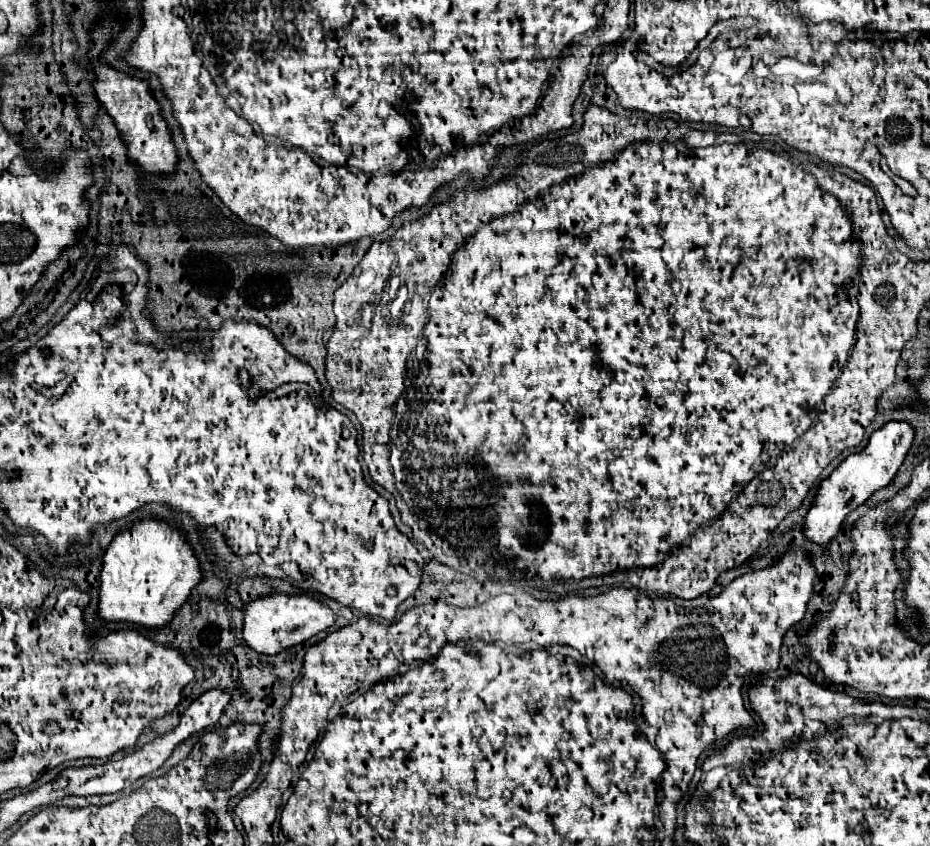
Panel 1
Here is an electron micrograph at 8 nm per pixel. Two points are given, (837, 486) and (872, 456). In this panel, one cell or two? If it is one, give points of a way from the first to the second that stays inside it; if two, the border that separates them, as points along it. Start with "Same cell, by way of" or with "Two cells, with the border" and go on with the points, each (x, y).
Same cell, by way of (852, 466)

